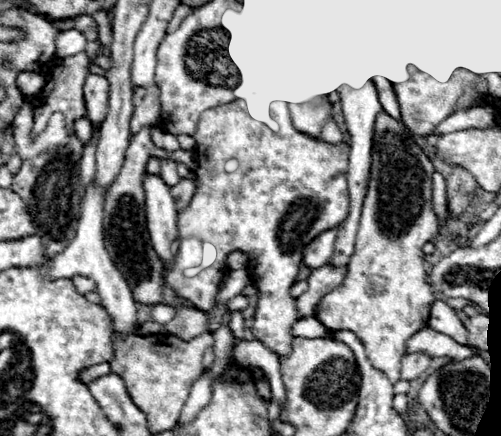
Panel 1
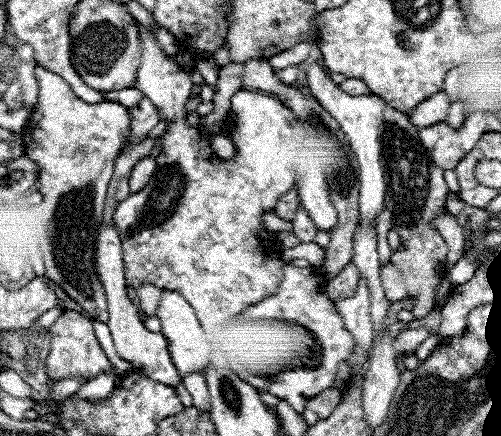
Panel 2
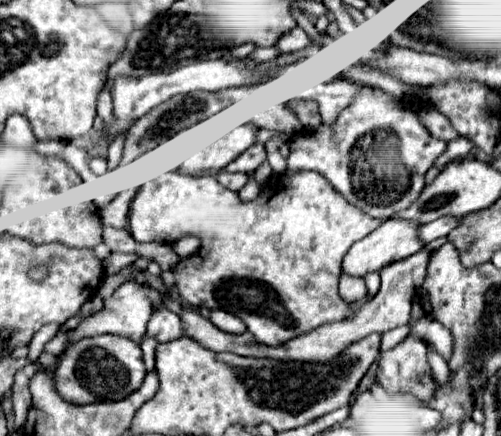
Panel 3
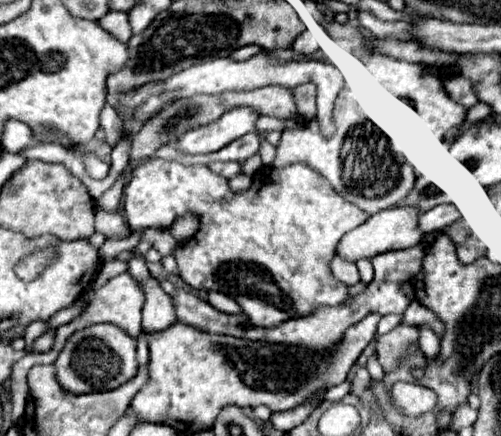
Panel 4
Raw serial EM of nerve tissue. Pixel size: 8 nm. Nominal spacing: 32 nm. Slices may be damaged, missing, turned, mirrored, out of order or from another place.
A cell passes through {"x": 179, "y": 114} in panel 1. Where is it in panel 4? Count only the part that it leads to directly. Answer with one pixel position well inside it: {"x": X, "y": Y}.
{"x": 378, "y": 137}

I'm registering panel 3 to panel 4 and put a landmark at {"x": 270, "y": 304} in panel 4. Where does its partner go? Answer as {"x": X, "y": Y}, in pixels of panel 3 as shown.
{"x": 275, "y": 323}

